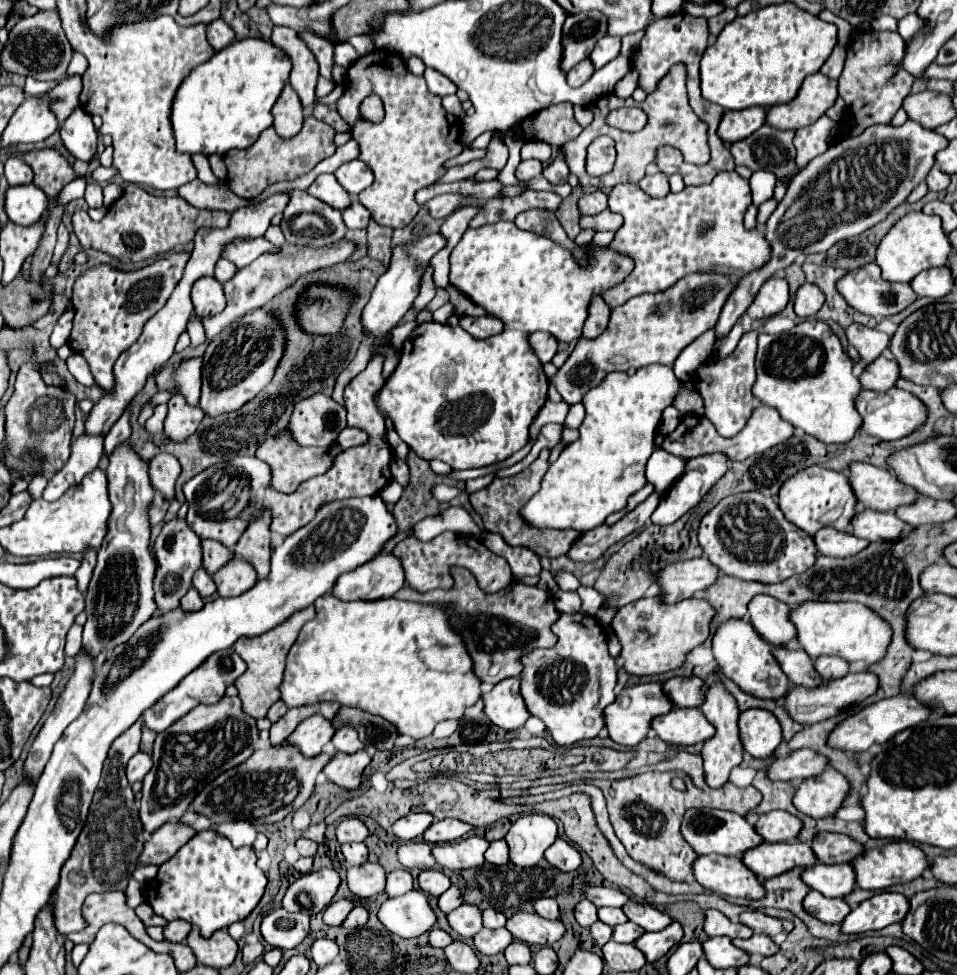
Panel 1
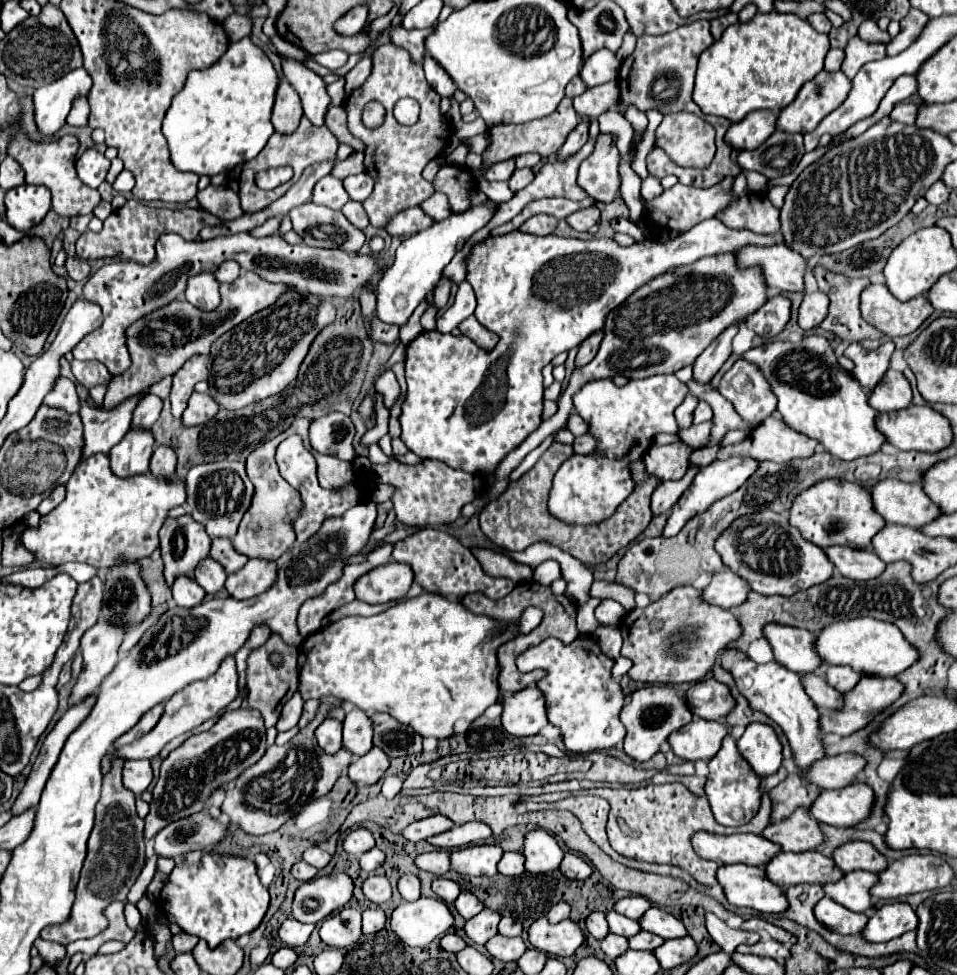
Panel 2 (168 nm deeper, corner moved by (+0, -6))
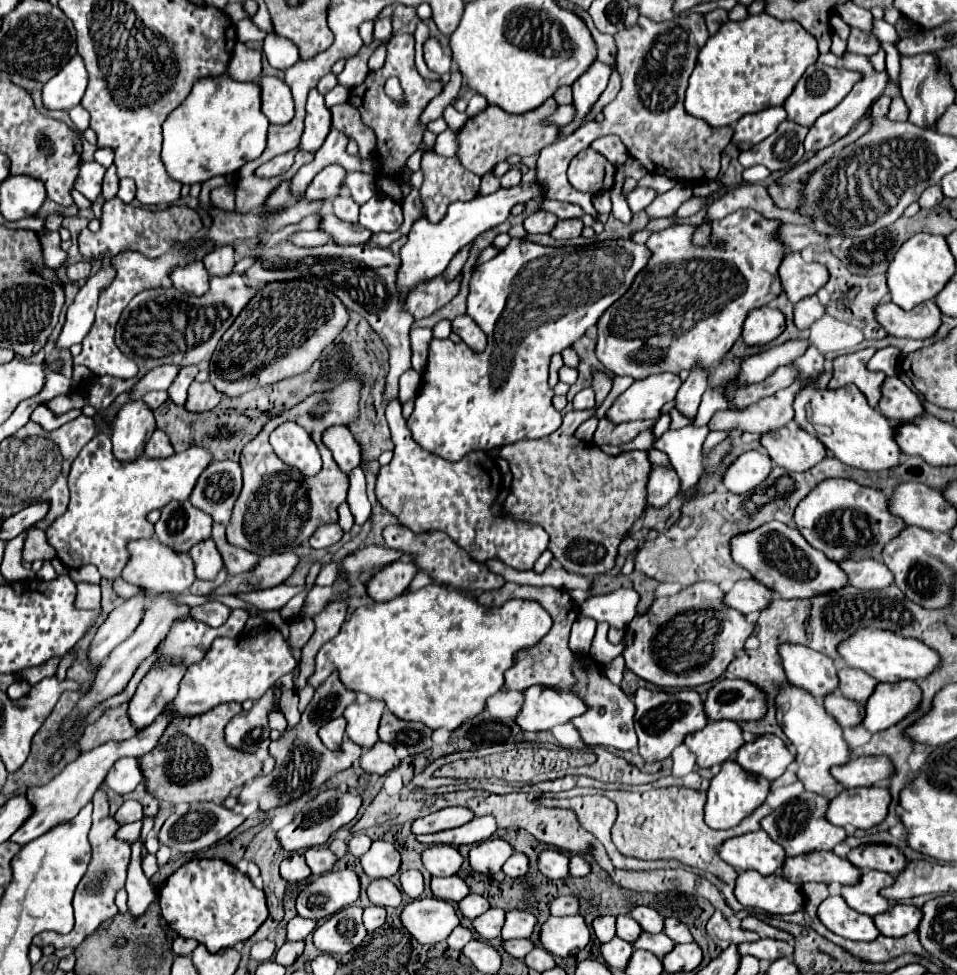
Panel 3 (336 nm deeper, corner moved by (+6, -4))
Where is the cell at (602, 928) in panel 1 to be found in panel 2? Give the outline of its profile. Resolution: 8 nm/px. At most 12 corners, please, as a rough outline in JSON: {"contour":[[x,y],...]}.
{"contour":[[607,934],[601,950],[609,958],[617,958],[627,950],[627,938]]}

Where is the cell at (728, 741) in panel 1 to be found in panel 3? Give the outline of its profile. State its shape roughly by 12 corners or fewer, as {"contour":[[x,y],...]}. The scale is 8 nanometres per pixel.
{"contour":[[727,760],[711,780],[705,824],[737,826],[765,802],[769,780]]}

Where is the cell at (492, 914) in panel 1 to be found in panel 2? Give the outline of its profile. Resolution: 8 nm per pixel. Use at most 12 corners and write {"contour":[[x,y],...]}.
{"contour":[[509,916],[501,918],[499,934],[519,936],[521,924]]}

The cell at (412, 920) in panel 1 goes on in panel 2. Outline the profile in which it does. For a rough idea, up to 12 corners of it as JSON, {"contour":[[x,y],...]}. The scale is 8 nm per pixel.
{"contour":[[443,900],[401,902],[389,924],[403,944],[425,946],[447,932]]}

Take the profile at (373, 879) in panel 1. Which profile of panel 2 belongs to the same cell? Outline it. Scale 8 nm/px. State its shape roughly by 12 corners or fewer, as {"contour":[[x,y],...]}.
{"contour":[[373,874],[363,882],[363,894],[375,904],[391,898],[385,876]]}

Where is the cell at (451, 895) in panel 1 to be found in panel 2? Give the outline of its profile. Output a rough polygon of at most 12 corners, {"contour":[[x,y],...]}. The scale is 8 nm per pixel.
{"contour":[[461,892],[455,908],[463,918],[473,918],[483,904],[469,892]]}

